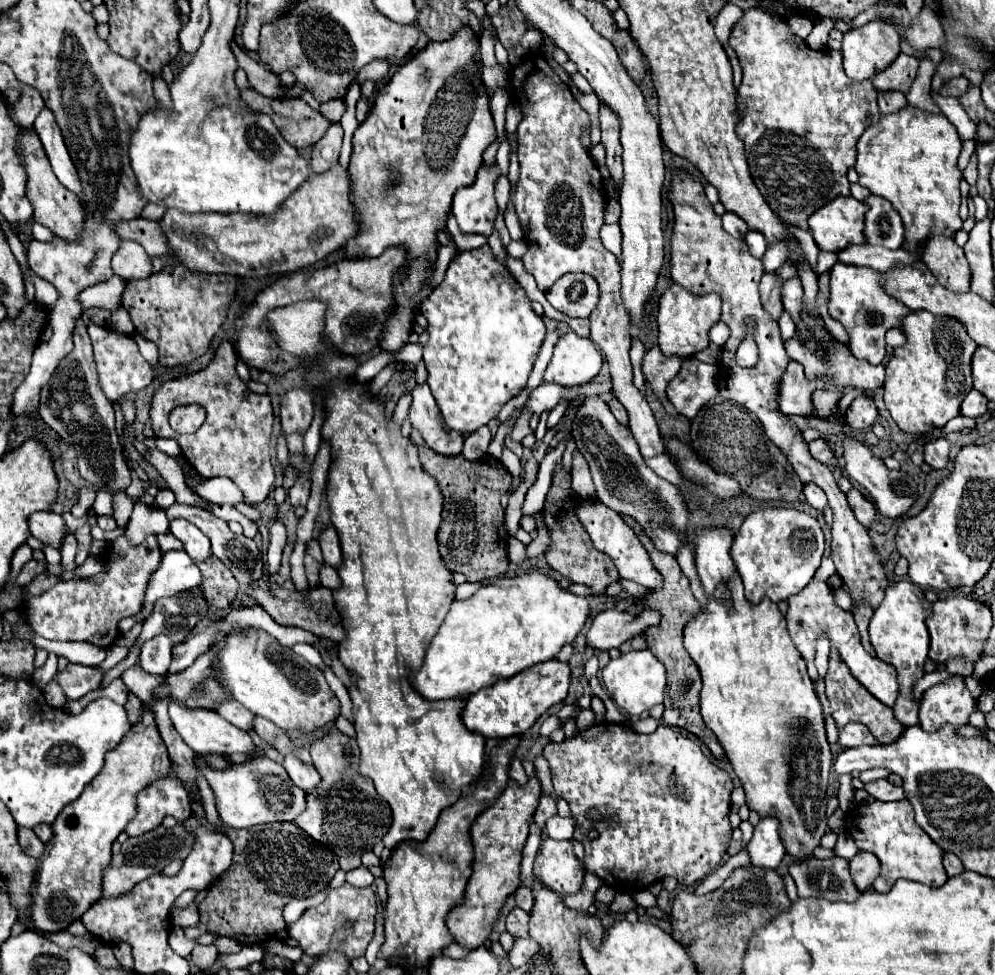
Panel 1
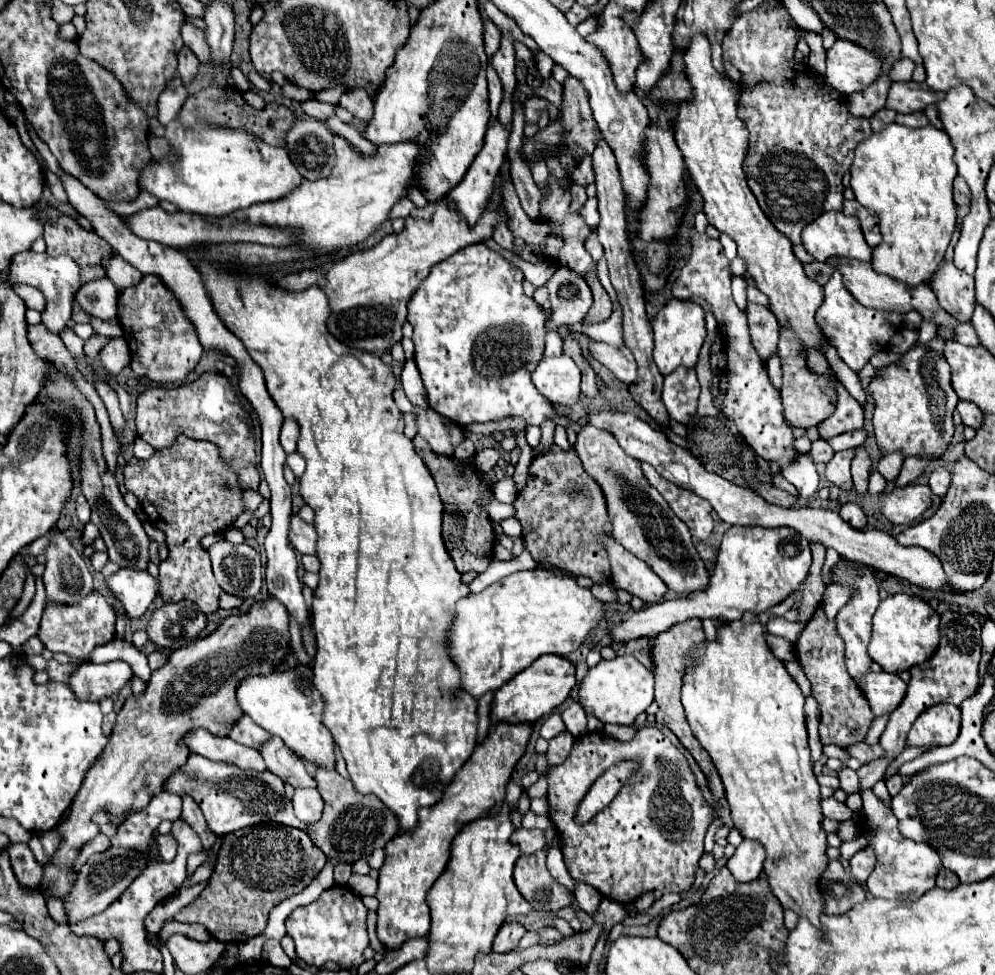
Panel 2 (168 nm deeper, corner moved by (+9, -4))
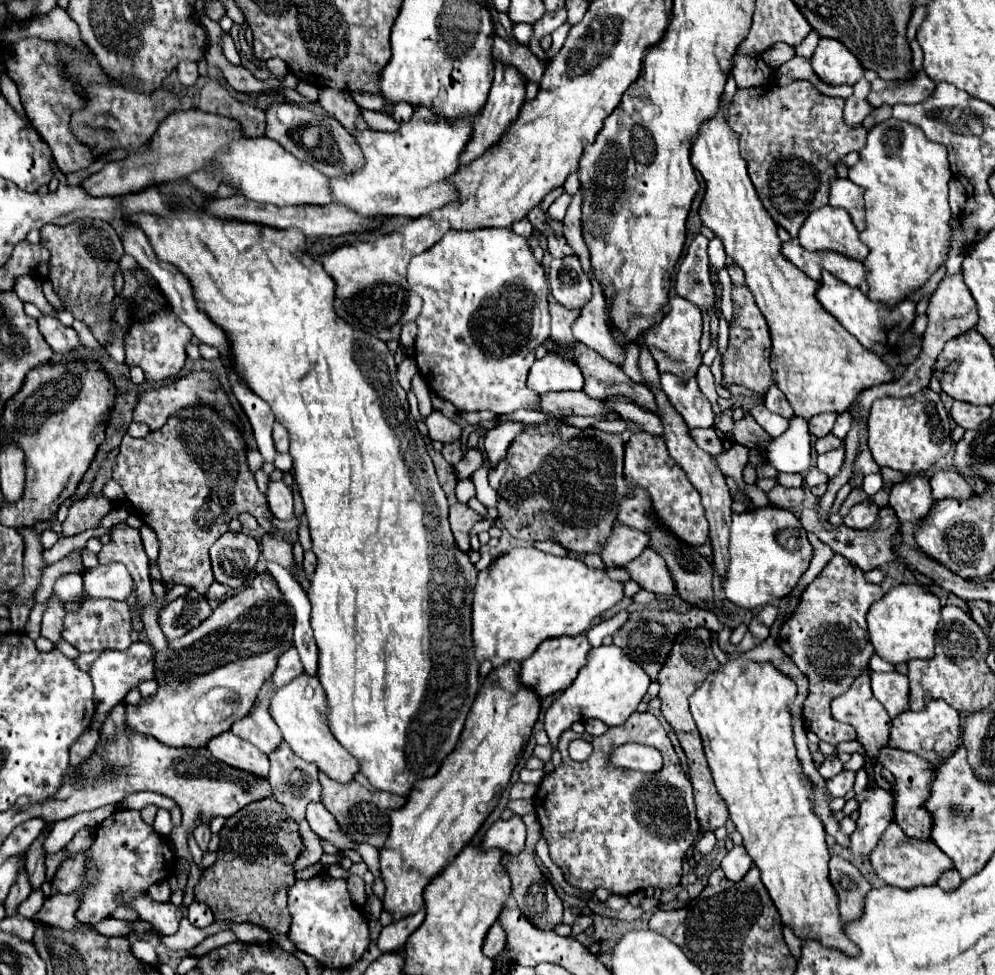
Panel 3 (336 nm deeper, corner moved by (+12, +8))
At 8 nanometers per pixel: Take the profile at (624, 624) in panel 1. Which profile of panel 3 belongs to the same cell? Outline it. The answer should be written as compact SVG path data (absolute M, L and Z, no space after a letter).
M767 506L741 514L733 512L729 554L731 562L723 580L725 598L739 608L755 610L783 600L795 588L801 574L809 568L813 550L805 528L801 528L791 510Z

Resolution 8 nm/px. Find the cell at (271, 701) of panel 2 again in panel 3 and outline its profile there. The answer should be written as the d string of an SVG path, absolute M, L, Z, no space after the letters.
M307 672L293 678L289 684L273 690L273 698L269 700L269 716L281 728L283 740L293 748L293 752L319 766L331 780L351 782L359 772L359 762L335 740L335 736L327 728L327 708L325 708L325 692L317 680L317 676L309 676Z

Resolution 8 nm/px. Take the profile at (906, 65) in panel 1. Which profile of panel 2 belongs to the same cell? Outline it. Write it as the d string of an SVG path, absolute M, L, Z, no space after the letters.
M882 74L874 84L870 84L864 92L856 92L848 96L848 110L856 118L872 118L878 110L884 108L890 80L886 74Z

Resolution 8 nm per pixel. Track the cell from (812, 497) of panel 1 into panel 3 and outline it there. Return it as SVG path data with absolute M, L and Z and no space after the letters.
M793 416L789 428L767 446L767 456L777 472L805 474L811 468L811 436L807 422Z

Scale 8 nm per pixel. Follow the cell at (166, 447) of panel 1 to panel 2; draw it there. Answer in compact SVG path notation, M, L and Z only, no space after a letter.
M136 438L136 442L134 442L134 456L136 458L148 458L152 454L154 454L154 448L148 442L144 442L142 438Z

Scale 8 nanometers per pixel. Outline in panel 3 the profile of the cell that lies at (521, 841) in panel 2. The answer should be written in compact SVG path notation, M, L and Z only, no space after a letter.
M511 816L507 822L497 820L483 836L485 848L503 848L505 852L521 852L525 846L527 828L521 816Z

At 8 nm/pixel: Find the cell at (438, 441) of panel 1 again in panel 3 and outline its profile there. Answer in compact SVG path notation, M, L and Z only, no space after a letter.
M433 410L425 418L425 426L429 428L429 438L439 440L443 444L455 442L461 436L461 426L457 422L449 420L447 416L443 416L439 410Z

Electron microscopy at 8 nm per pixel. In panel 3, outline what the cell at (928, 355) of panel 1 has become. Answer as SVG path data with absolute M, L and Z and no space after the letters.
M929 386L917 392L915 396L907 396L907 398L893 398L893 396L879 398L873 402L869 412L869 450L875 462L879 466L889 466L893 470L899 470L903 474L911 474L911 476L923 474L939 458L943 458L951 448L949 434L951 434L951 426L949 426L949 416L945 412L941 394L935 394Z

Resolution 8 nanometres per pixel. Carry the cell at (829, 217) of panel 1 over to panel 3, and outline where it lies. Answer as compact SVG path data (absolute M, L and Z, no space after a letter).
M833 206L809 214L809 220L805 220L797 238L805 250L835 250L857 260L865 260L869 252L859 238L857 226L849 220L849 214L843 208Z

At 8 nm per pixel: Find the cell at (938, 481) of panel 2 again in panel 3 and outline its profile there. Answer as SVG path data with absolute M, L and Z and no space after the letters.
M937 470L931 476L931 488L933 488L933 500L941 498L969 498L973 496L971 486L953 470Z

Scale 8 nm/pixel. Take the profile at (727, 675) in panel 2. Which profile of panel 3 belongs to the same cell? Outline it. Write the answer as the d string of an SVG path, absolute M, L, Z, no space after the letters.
M739 656L735 660L729 658L715 672L709 672L709 676L689 696L689 706L703 738L705 756L713 772L717 792L725 800L729 818L743 836L743 844L753 858L753 864L761 870L761 880L769 890L783 924L791 926L801 940L811 938L823 946L839 948L849 956L857 956L859 948L843 934L843 922L839 920L837 910L839 900L829 882L829 848L825 844L825 828L813 812L811 784L803 772L793 742L793 716L789 702L793 702L795 696L795 682L779 672L771 662L753 662Z

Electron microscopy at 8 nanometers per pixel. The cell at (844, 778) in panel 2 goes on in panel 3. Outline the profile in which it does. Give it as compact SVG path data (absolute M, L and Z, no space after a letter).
M825 758L825 760L823 760L823 764L819 766L819 774L821 774L825 780L829 780L829 778L837 776L841 770L843 770L843 764L839 762L839 758L833 758L833 760Z

